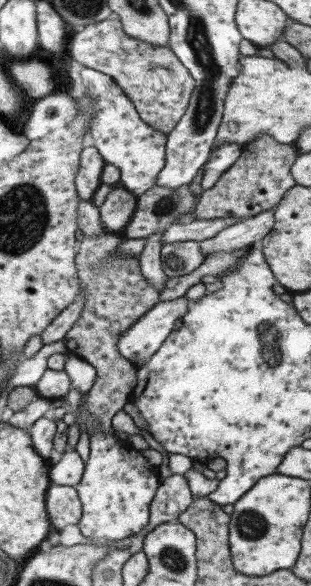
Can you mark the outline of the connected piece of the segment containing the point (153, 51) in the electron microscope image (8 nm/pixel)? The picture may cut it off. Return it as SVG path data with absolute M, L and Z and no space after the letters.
M109 19L85 26L82 31L72 34L68 55L85 67L100 70L116 79L119 86L135 103L141 118L149 126L155 127L167 135L172 132L172 128L187 112L188 100L195 88L195 79L189 74L188 67L180 62L180 59L176 57L176 54L173 54L168 46L153 46L148 42L129 37L129 34L123 32L123 27L121 22Z

